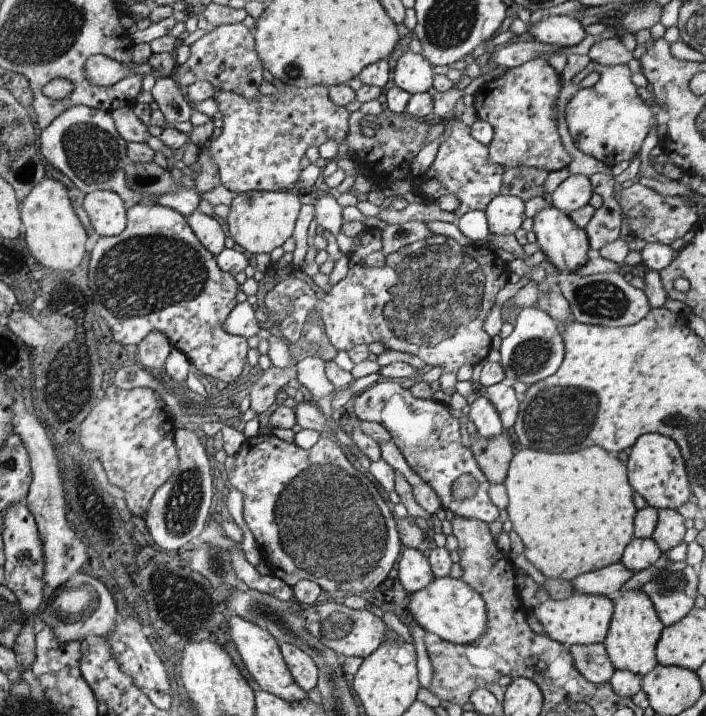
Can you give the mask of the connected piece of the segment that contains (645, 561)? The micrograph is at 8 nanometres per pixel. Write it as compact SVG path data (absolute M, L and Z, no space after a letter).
M633 537L626 545L621 558L626 568L638 572L645 568L657 566L661 550L656 541L650 537Z

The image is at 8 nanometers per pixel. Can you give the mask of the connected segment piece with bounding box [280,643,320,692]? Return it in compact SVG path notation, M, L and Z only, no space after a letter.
M286 643L280 644L280 647L295 681L306 692L312 690L316 686L316 680L320 676L318 674L318 668L316 668L317 663L301 647Z

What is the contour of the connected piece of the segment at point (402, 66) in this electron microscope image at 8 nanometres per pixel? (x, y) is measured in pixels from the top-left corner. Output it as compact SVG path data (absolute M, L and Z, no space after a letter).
M408 51L396 62L394 82L411 95L425 93L433 86L433 64L422 54Z

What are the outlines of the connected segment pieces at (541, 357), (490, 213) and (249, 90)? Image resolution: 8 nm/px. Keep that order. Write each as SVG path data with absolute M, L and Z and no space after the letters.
M539 307L522 309L517 314L517 322L512 333L502 340L499 352L500 364L505 376L524 382L528 387L552 376L565 357L565 344L559 322Z
M499 194L485 210L490 234L513 235L525 219L525 200L516 195Z
M243 23L220 25L210 28L210 33L190 46L191 55L183 65L177 65L173 77L180 88L186 90L199 80L207 80L216 91L230 91L247 99L260 96L258 87L262 82L262 61L257 54L253 30Z

